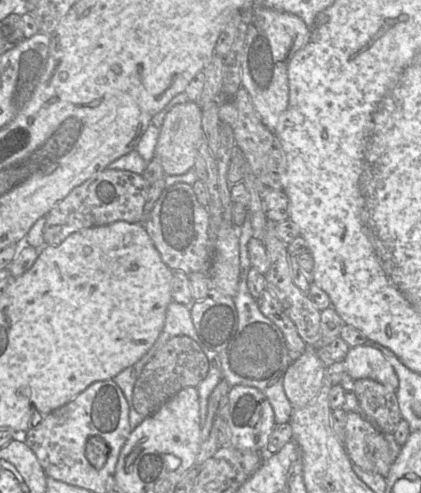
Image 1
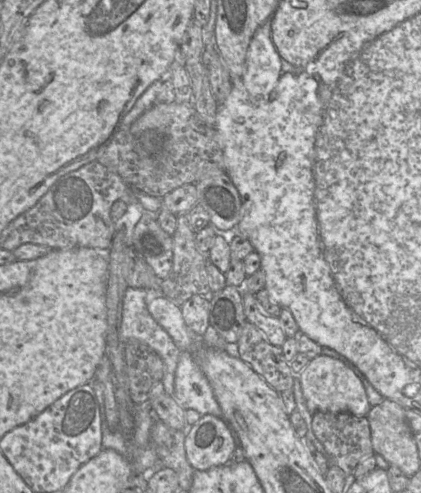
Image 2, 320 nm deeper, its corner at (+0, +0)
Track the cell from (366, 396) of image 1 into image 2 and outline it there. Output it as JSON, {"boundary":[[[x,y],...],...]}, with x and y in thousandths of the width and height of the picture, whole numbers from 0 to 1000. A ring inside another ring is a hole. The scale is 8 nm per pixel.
{"boundary":[[[758,836],[743,842],[741,874],[767,905],[784,947],[805,947],[824,966],[841,961],[853,939],[888,921],[879,862],[869,844],[843,844],[822,836]]]}

